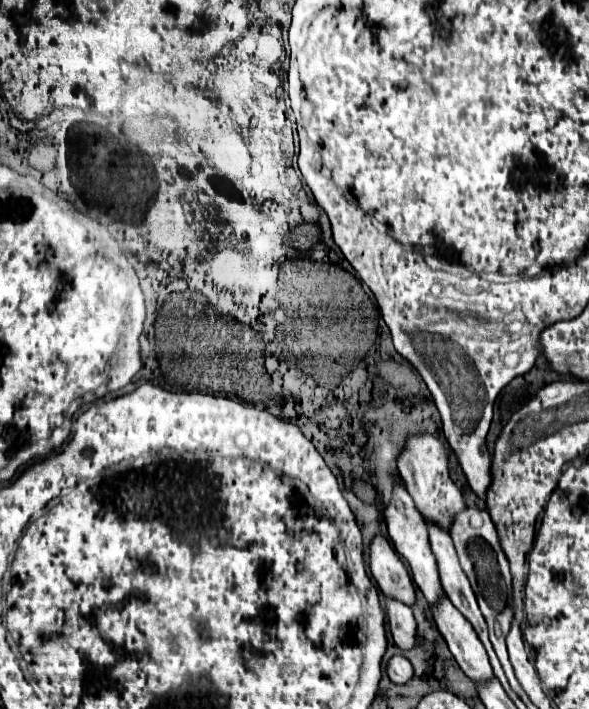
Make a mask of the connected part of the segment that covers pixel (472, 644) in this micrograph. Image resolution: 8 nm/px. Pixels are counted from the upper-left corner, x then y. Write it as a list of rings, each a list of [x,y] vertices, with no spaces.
[[[447,597],[433,609],[433,617],[465,675],[473,681],[493,679],[493,669],[481,639],[477,637],[473,625],[453,607]]]

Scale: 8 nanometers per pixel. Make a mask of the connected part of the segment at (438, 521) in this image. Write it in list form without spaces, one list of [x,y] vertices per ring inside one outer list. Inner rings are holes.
[[[415,435],[407,439],[407,445],[403,449],[403,453],[397,459],[397,467],[399,473],[405,481],[405,487],[409,491],[409,495],[415,501],[417,511],[429,521],[435,523],[439,527],[443,527],[443,531],[449,531],[455,515],[459,511],[465,511],[465,499],[461,489],[451,481],[449,477],[449,465],[447,465],[447,447],[433,435]]]

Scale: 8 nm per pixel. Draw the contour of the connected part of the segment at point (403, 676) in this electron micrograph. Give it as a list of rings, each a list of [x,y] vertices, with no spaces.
[[[395,655],[395,657],[389,661],[389,665],[387,665],[387,675],[389,675],[389,679],[391,679],[393,683],[405,685],[405,683],[409,683],[411,677],[413,677],[413,667],[411,667],[411,663],[409,663],[403,655]]]

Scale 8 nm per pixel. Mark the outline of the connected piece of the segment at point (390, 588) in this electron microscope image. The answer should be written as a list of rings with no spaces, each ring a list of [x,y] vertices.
[[[381,535],[371,543],[371,573],[385,597],[397,599],[409,607],[415,605],[415,585],[411,577],[407,577],[409,573],[397,551],[393,551],[389,541]]]

